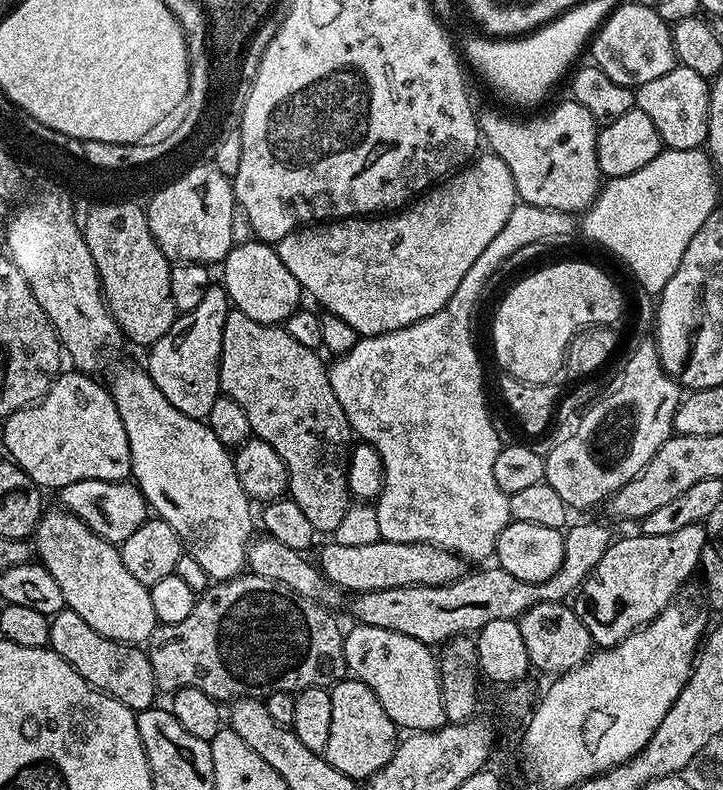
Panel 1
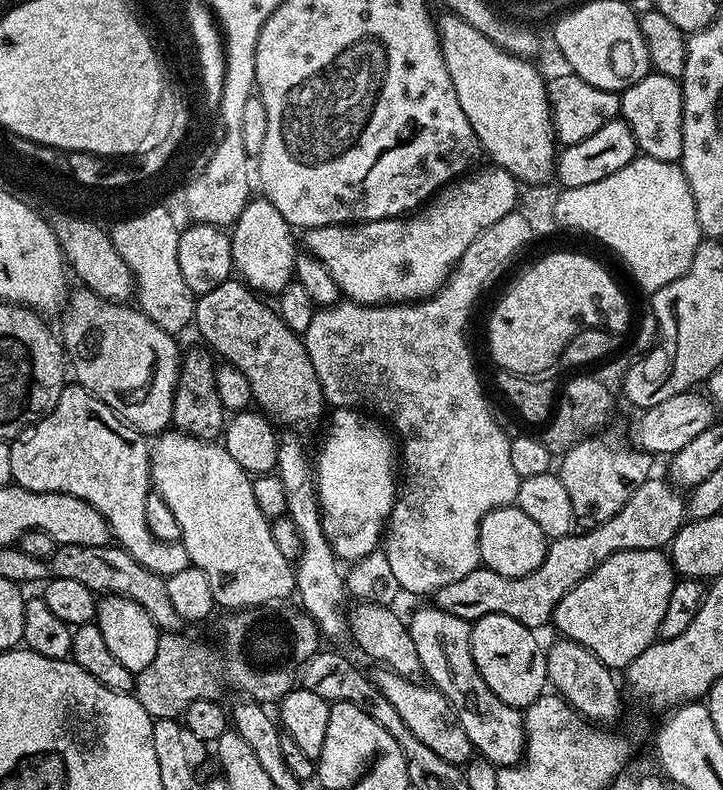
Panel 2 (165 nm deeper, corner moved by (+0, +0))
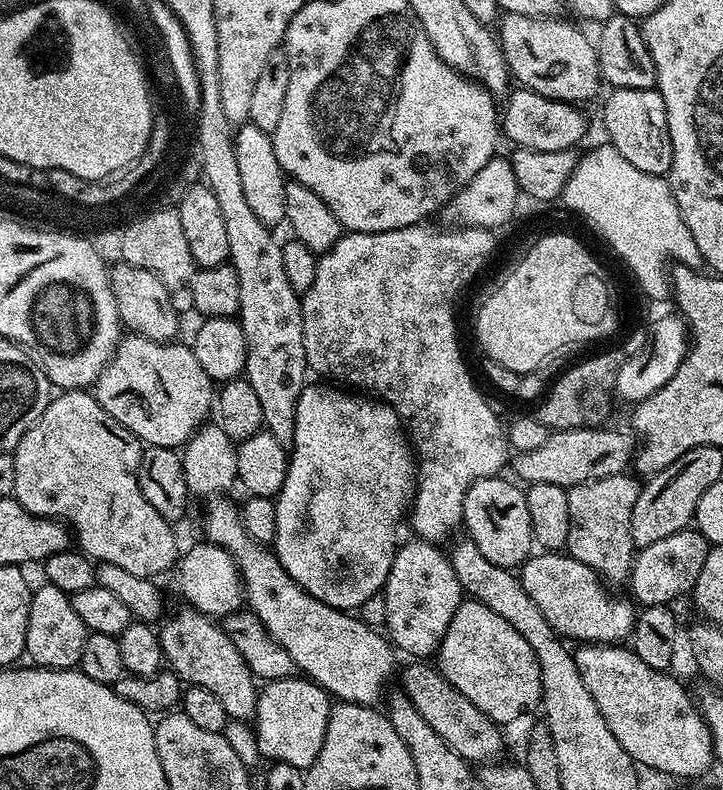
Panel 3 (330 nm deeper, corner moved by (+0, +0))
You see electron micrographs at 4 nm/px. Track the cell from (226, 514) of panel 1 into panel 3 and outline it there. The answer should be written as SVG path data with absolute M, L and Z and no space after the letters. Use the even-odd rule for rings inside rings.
M212 498L207 501L207 504L208 513L204 516L207 543L216 544L231 554L240 570L240 578L244 582L244 598L247 607L262 622L262 626L272 635L272 638L279 642L282 650L286 650L286 654L294 658L297 669L337 701L345 704L379 705L379 700L381 699L381 703L386 696L384 683L391 678L392 671L394 671L393 676L397 671L397 653L393 645L381 633L380 637L370 625L363 624L356 617L359 615L334 606L326 606L326 602L318 602L318 598L302 590L302 586L298 586L294 578L286 574L286 570L278 562L275 551L271 547L259 544L257 540L250 538L250 534L246 534L246 526L242 526L240 508L232 505L228 498Z

